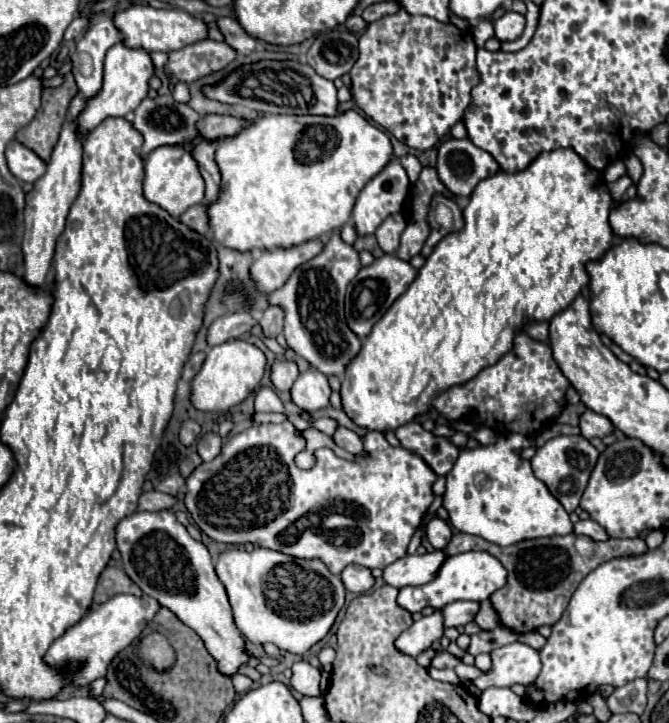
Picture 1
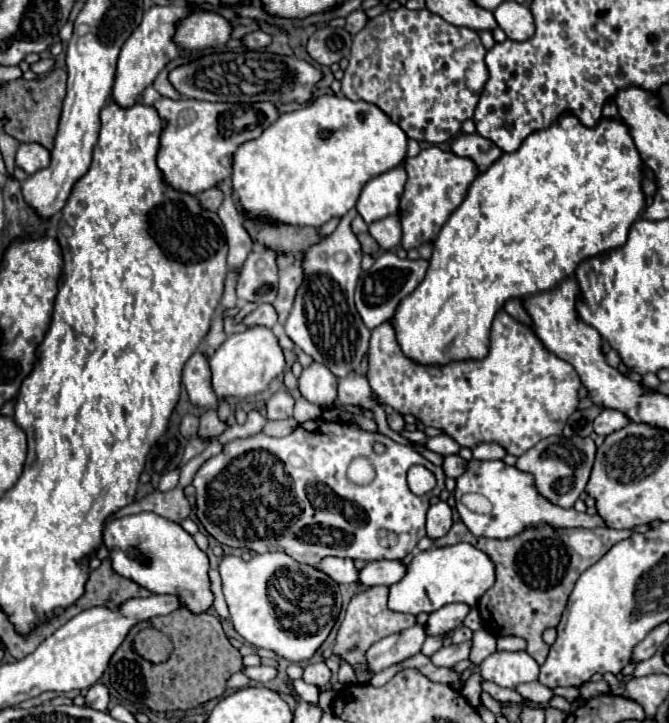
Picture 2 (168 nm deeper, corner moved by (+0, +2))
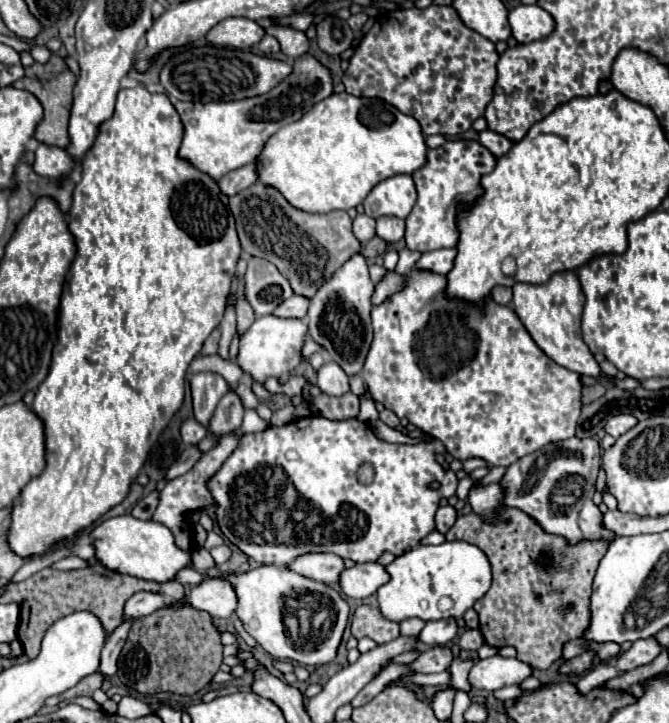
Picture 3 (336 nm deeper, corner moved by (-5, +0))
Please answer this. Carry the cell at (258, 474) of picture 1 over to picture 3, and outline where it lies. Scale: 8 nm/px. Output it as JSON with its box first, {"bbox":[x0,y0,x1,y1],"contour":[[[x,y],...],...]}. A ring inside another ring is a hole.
{"bbox":[207,415,457,565],"contour":[[[313,415],[311,419],[297,419],[291,421],[283,427],[267,427],[261,433],[251,433],[251,435],[243,435],[239,439],[239,447],[229,455],[229,459],[221,465],[221,469],[217,471],[217,475],[213,475],[213,479],[209,479],[207,487],[209,493],[215,501],[215,521],[221,529],[221,533],[225,535],[225,539],[229,539],[233,545],[237,545],[247,557],[255,559],[257,563],[273,563],[273,565],[289,565],[293,559],[305,555],[305,553],[335,553],[343,559],[351,559],[355,563],[369,563],[369,561],[377,561],[385,551],[393,553],[393,555],[401,555],[401,551],[409,551],[409,547],[417,547],[421,543],[421,539],[425,535],[429,535],[435,529],[435,511],[439,507],[439,501],[443,497],[451,497],[455,495],[457,489],[457,477],[453,471],[443,469],[437,461],[435,461],[435,453],[445,453],[445,447],[433,439],[433,443],[419,443],[419,445],[397,445],[397,443],[387,443],[375,437],[375,433],[371,431],[371,427],[359,419],[347,419],[347,421],[329,421],[321,415]],[[361,463],[373,463],[375,465],[375,481],[367,487],[361,487],[355,473],[359,469]],[[431,481],[439,481],[441,487],[439,491],[429,489]]]}

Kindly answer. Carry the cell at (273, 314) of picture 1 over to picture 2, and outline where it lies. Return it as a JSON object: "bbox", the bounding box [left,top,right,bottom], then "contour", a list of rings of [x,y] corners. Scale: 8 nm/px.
{"bbox":[242,217,322,323],"contour":[[[244,217],[242,221],[244,229],[250,233],[252,241],[264,249],[270,249],[276,253],[276,263],[278,263],[278,275],[280,275],[280,291],[278,291],[278,297],[272,305],[276,305],[276,311],[280,313],[278,317],[278,323],[284,323],[290,309],[292,309],[292,303],[294,303],[294,297],[296,297],[296,291],[304,279],[304,273],[302,273],[302,261],[304,261],[304,255],[306,251],[320,243],[322,237],[318,233],[316,227],[292,227],[292,225],[284,225],[284,223],[274,223],[274,221],[268,221],[268,219],[252,219],[252,217]]]}

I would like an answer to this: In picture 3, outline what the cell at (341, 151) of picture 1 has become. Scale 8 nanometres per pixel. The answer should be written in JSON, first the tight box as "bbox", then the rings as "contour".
{"bbox":[257,93,427,213],"contour":[[[333,93],[321,103],[315,103],[299,121],[281,127],[267,139],[261,155],[257,157],[257,175],[259,183],[265,187],[275,187],[293,207],[305,213],[329,213],[335,209],[349,211],[363,203],[367,193],[379,181],[399,173],[413,173],[415,169],[423,167],[425,153],[427,145],[421,135],[421,127],[413,117],[403,115],[381,99]]]}

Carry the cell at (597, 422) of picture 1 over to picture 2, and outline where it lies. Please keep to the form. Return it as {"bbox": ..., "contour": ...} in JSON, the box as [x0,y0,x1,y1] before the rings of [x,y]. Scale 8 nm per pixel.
{"bbox":[594,409,630,437],"contour":[[[604,409],[596,419],[594,419],[594,431],[602,437],[626,427],[630,423],[630,419],[622,413],[622,411],[616,411],[616,409]]]}

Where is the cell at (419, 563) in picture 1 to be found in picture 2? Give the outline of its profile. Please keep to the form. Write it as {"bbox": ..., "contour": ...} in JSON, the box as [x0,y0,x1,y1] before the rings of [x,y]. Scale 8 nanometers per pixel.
{"bbox":[358,561,406,587],"contour":[[[372,561],[366,563],[360,571],[358,571],[358,585],[366,585],[366,587],[376,587],[376,585],[394,585],[396,581],[400,581],[400,577],[404,577],[404,569],[406,565],[402,565],[400,561]]]}

